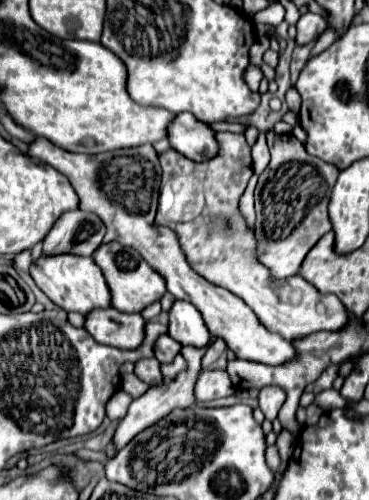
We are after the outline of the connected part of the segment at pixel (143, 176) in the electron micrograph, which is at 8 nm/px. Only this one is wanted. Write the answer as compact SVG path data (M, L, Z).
M36 138L30 144L28 154L64 174L70 180L74 192L78 194L80 208L92 210L106 224L104 242L118 240L136 248L142 258L166 280L166 290L176 300L194 304L202 314L208 332L216 334L218 338L224 338L236 358L268 366L286 364L296 358L296 348L292 346L292 342L284 340L280 334L270 332L262 322L258 322L256 314L238 296L200 278L200 274L196 274L188 266L184 252L176 242L176 234L172 234L172 230L168 228L160 228L154 224L160 188L160 164L158 154L150 144L88 156L66 152L56 144L48 142L46 138Z

